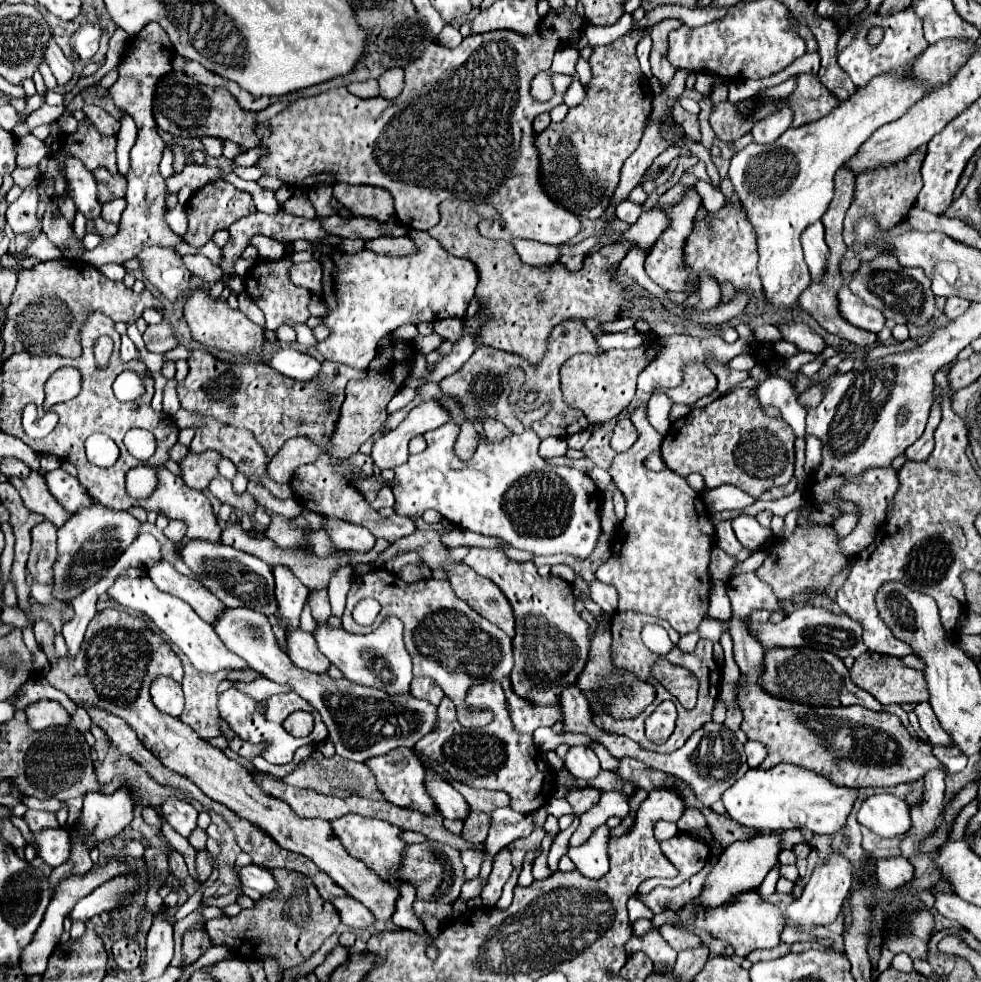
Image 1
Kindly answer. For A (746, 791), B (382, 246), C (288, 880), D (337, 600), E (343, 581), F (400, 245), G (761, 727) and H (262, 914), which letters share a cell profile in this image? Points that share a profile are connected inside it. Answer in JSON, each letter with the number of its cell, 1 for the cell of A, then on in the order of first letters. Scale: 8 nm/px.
{"A":1,"B":2,"C":3,"D":4,"E":4,"F":2,"G":5,"H":3}

